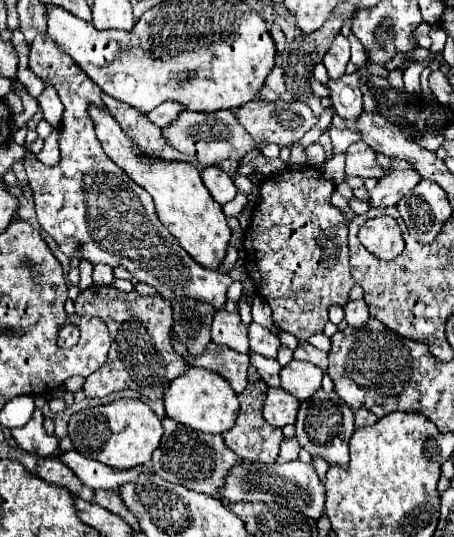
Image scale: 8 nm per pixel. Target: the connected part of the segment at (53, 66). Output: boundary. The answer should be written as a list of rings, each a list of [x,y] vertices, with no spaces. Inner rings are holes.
[[[39,34],[31,44],[29,68],[39,78],[51,82],[65,104],[61,122],[61,162],[47,168],[35,156],[23,160],[41,228],[69,258],[83,256],[91,264],[121,264],[139,282],[153,286],[165,300],[179,302],[179,298],[193,298],[211,304],[215,310],[223,310],[227,288],[233,282],[231,276],[199,266],[159,222],[153,198],[103,152],[87,114],[91,102],[101,104],[101,88],[91,82],[49,36]]]

